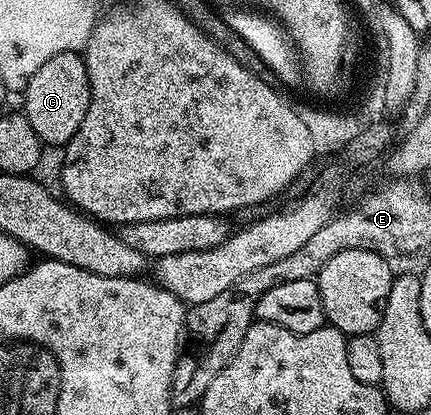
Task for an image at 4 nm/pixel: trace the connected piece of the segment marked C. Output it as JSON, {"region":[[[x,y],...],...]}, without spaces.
{"region":[[[62,52],[49,58],[49,62],[45,62],[45,66],[41,66],[41,70],[33,74],[33,78],[29,78],[21,99],[21,111],[40,141],[44,145],[65,146],[73,138],[73,134],[77,134],[81,122],[85,122],[85,114],[91,105],[86,59],[78,52]]]}

